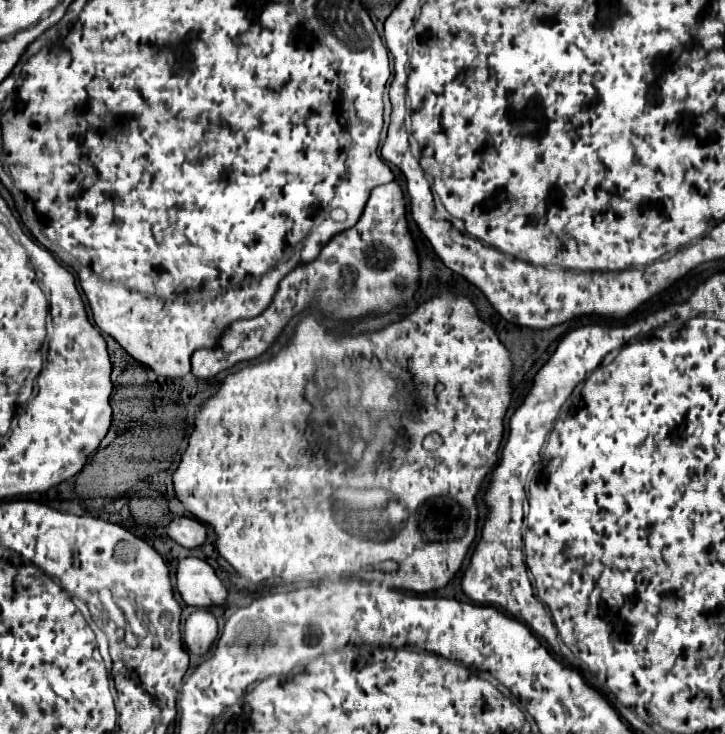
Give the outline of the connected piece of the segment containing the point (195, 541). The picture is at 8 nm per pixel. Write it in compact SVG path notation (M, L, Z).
M174 517L168 523L166 533L178 545L188 547L188 549L200 547L204 543L204 539L206 539L206 527L194 517Z

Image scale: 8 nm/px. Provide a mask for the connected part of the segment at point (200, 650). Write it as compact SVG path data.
M196 609L188 615L184 625L184 643L190 653L204 655L218 637L216 617L208 609Z

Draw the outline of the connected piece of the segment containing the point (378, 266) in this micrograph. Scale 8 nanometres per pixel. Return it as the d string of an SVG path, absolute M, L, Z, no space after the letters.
M392 181L372 189L364 213L354 227L334 235L312 263L298 265L280 281L280 287L264 313L254 319L234 321L224 335L220 335L216 347L198 349L192 355L192 373L196 377L212 377L238 361L262 355L288 321L312 301L322 301L322 309L334 319L356 319L366 313L390 311L400 305L402 297L410 297L416 291L416 285L418 255L408 233L402 189Z

